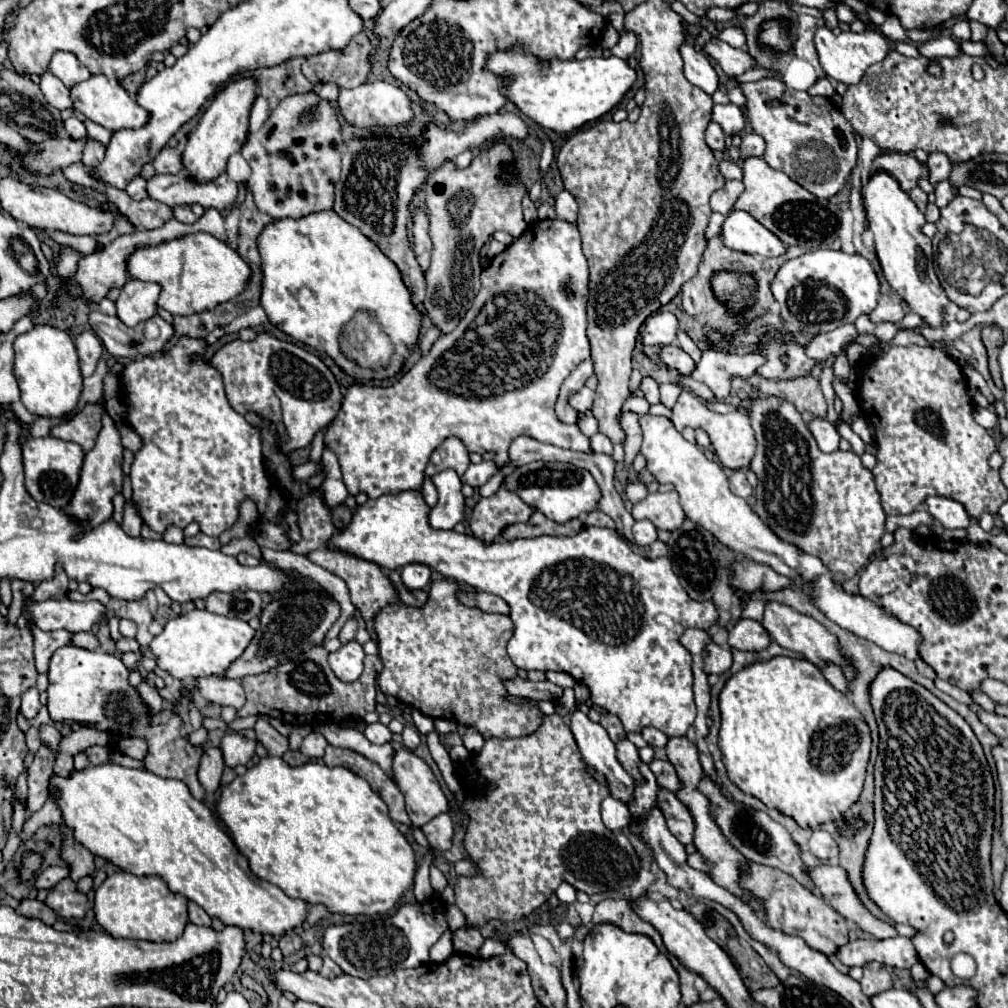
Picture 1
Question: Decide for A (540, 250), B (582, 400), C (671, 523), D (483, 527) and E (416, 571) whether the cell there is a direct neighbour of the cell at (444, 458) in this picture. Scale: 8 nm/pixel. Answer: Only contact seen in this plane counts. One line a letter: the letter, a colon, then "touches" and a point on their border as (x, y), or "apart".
A: touches (444, 440)
B: apart
C: apart
D: apart
E: apart

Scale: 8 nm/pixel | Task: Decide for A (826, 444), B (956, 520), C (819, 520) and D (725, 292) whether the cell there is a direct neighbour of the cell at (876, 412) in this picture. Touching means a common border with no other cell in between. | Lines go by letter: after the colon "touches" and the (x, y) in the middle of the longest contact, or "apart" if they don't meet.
A: apart
B: touches (950, 499)
C: touches (878, 493)
D: apart

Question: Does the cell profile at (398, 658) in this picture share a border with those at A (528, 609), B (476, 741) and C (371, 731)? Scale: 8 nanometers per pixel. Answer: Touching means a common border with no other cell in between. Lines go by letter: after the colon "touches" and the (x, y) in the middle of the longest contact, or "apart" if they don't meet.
A: touches (508, 642)
B: touches (474, 729)
C: apart

